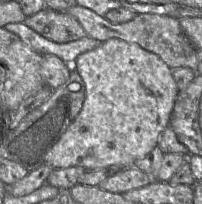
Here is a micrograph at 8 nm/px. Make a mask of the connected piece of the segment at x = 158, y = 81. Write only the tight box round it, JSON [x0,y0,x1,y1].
[44,39,179,172]

